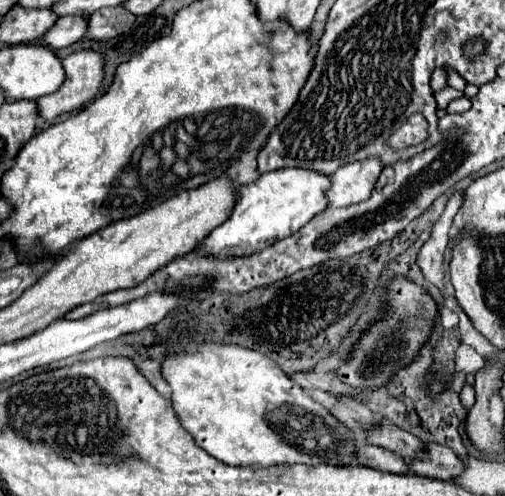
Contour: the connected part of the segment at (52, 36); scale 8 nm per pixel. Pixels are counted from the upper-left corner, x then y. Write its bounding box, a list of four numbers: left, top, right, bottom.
[41,17,85,49]

